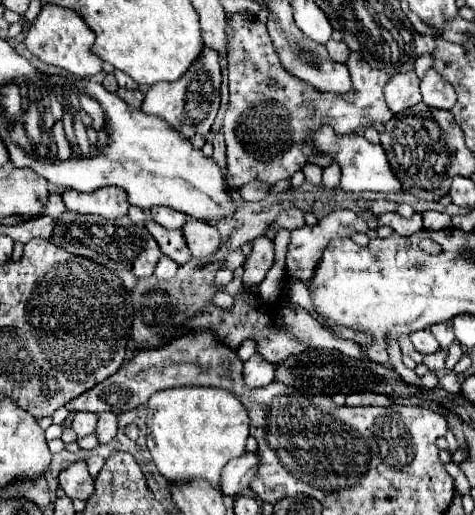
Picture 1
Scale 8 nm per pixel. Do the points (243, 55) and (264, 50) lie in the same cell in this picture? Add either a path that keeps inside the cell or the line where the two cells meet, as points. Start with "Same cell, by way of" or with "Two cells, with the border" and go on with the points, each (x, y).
Same cell, by way of (253, 54)

